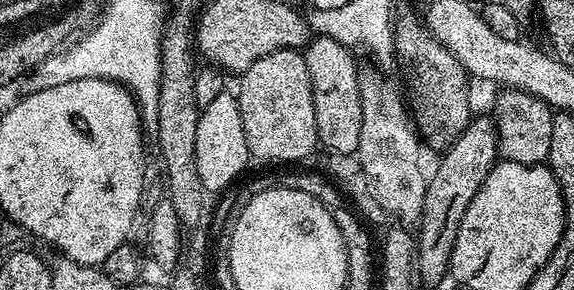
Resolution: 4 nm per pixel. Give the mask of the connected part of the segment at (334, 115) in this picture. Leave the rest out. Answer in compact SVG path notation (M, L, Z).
M322 36L322 38L314 37L309 45L304 47L303 53L307 60L307 72L311 74L311 92L315 104L315 124L317 125L317 137L320 145L326 151L334 154L356 155L359 148L359 128L363 120L363 112L361 111L357 80L359 65L357 66L356 60L353 59L354 51L339 40Z

